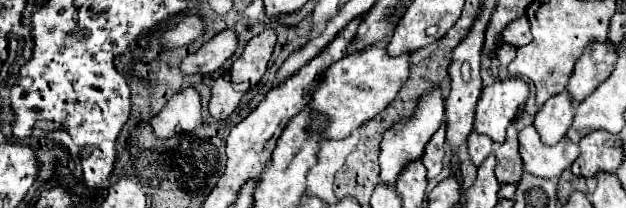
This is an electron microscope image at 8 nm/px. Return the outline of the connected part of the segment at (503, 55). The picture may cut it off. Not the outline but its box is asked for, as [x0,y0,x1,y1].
[498,42,516,66]

